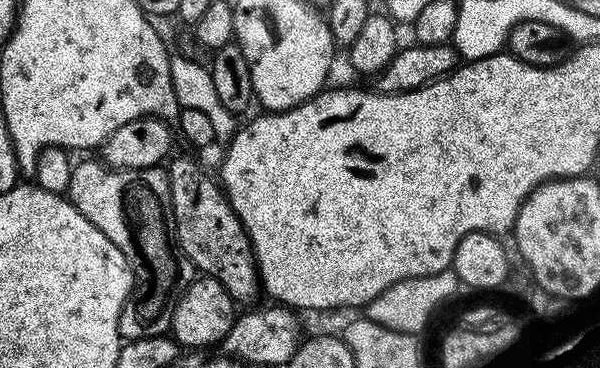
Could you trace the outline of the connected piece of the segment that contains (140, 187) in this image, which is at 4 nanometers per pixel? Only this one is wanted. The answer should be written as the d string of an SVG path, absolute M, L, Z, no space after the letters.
M97 160L73 164L67 198L91 226L103 230L123 250L123 258L131 266L133 289L119 314L122 341L164 336L173 327L173 307L195 279L193 264L181 253L173 231L169 173L161 166L110 168Z

